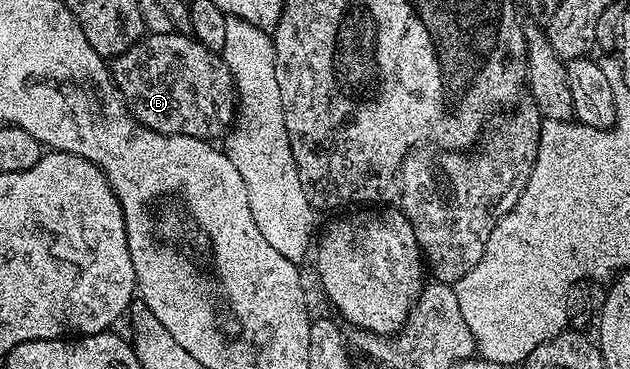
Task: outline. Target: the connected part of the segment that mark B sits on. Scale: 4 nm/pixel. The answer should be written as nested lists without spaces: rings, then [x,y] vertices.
[[[172,31],[167,34],[150,32],[141,41],[123,54],[112,57],[113,81],[123,94],[129,113],[145,128],[155,130],[164,136],[190,136],[210,142],[224,137],[230,131],[237,110],[237,88],[233,84],[231,70],[220,52],[207,50],[192,35]]]

